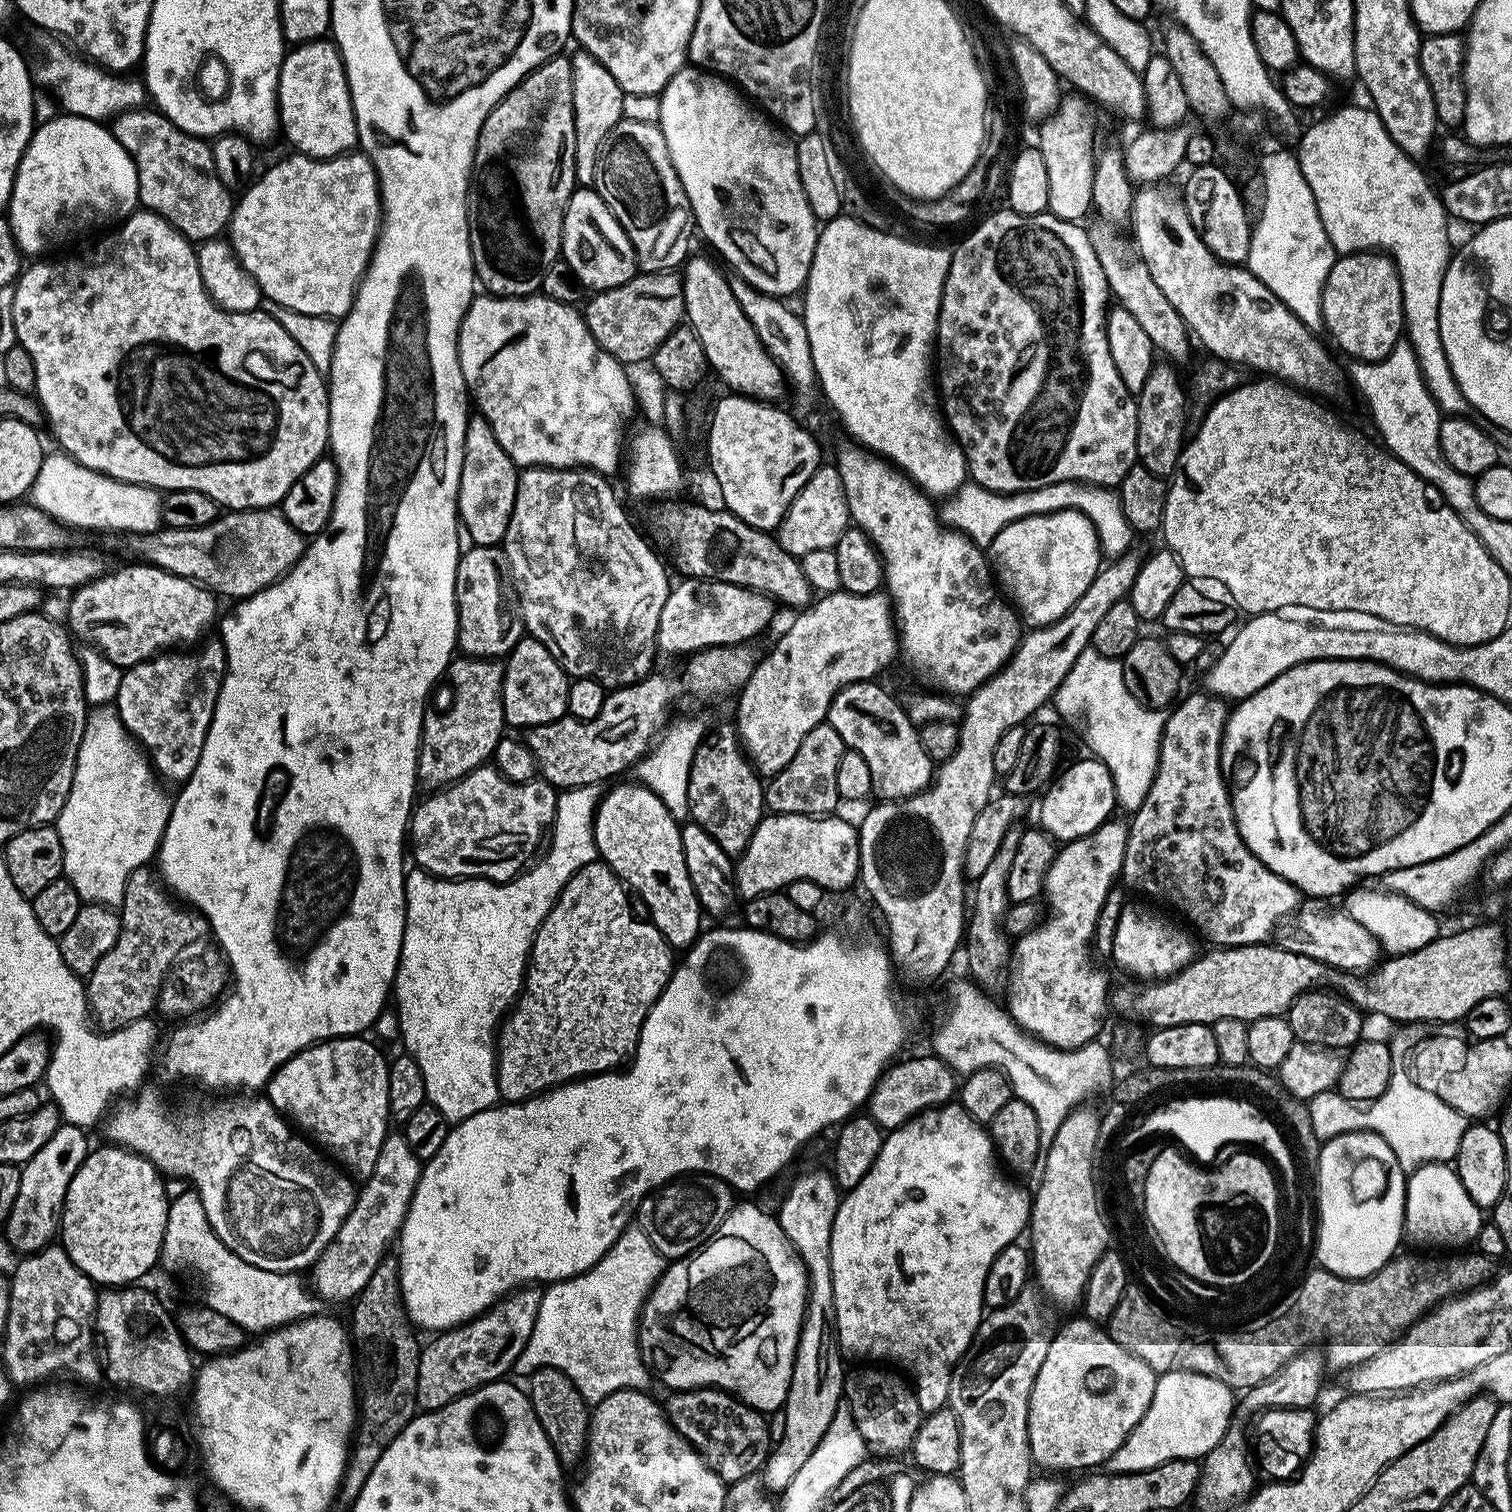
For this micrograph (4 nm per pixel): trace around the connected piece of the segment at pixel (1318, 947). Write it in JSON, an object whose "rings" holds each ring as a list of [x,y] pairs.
{"rings":[[[1305,903],[1291,917],[1290,923],[1279,929],[1280,947],[1294,954],[1306,954],[1306,958],[1314,958],[1318,962],[1327,964],[1332,970],[1357,974],[1367,974],[1373,971],[1382,956],[1380,943],[1376,941],[1374,934],[1370,934],[1370,930],[1366,930],[1362,922],[1354,922],[1352,915],[1343,907],[1331,908],[1328,904],[1331,903]]]}

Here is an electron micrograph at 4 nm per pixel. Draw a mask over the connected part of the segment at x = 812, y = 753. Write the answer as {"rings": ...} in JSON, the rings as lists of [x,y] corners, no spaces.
{"rings":[[[828,723],[814,726],[806,738],[802,738],[802,746],[798,746],[798,754],[790,758],[790,762],[778,775],[767,781],[764,790],[764,802],[767,811],[772,814],[802,814],[803,816],[826,816],[837,811],[836,804],[841,803],[838,794],[838,762],[846,751],[838,730]]]}

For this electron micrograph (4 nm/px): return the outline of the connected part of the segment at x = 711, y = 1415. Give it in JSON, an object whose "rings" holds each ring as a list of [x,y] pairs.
{"rings":[[[686,1388],[669,1396],[672,1397],[666,1403],[666,1415],[674,1430],[690,1442],[725,1485],[757,1475],[763,1469],[770,1455],[770,1429],[769,1421],[756,1409],[718,1388]]]}

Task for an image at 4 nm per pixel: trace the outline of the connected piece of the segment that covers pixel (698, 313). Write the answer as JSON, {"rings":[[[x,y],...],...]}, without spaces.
{"rings":[[[695,256],[682,268],[684,315],[698,334],[702,350],[706,350],[709,369],[713,373],[716,371],[717,378],[728,387],[725,389],[733,393],[751,396],[753,400],[779,401],[779,396],[786,392],[784,371],[762,346],[754,326],[750,326],[750,318],[742,314],[742,306],[738,306],[734,298],[729,277],[720,273],[721,265],[715,259],[712,261],[704,256]]]}

